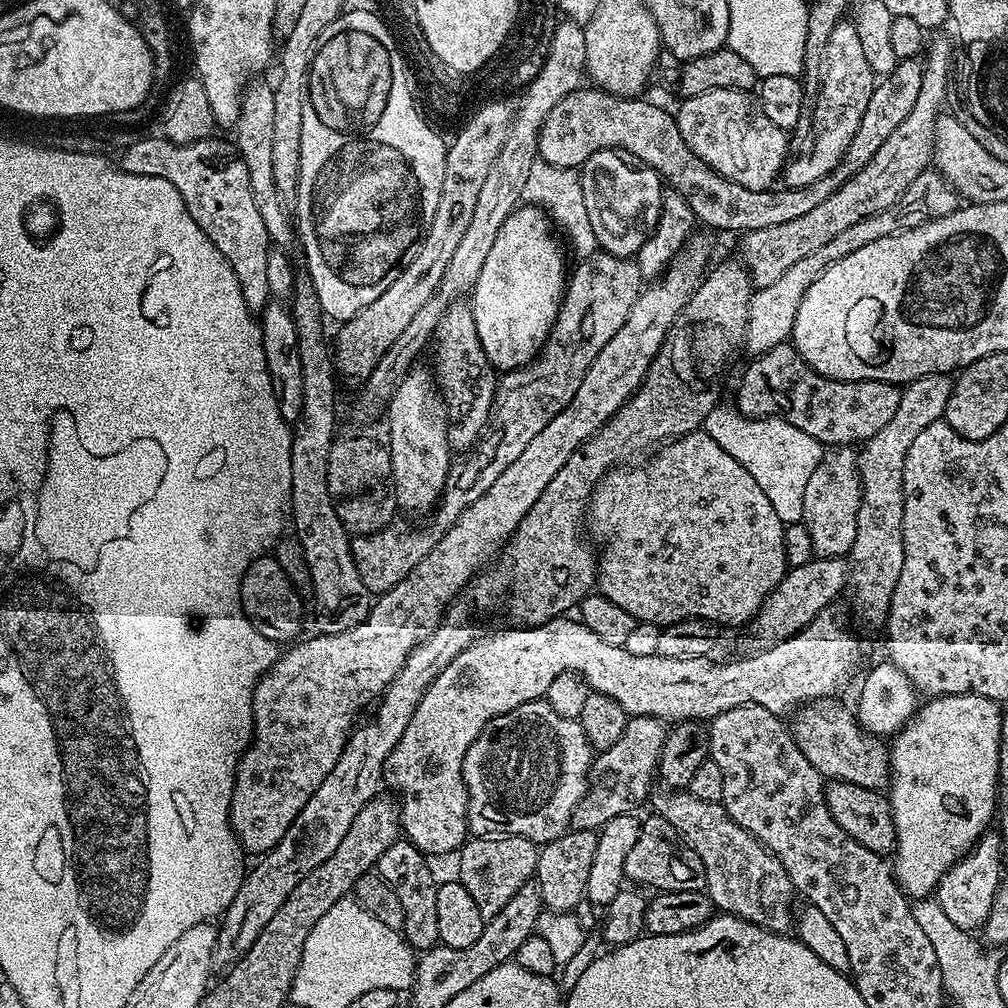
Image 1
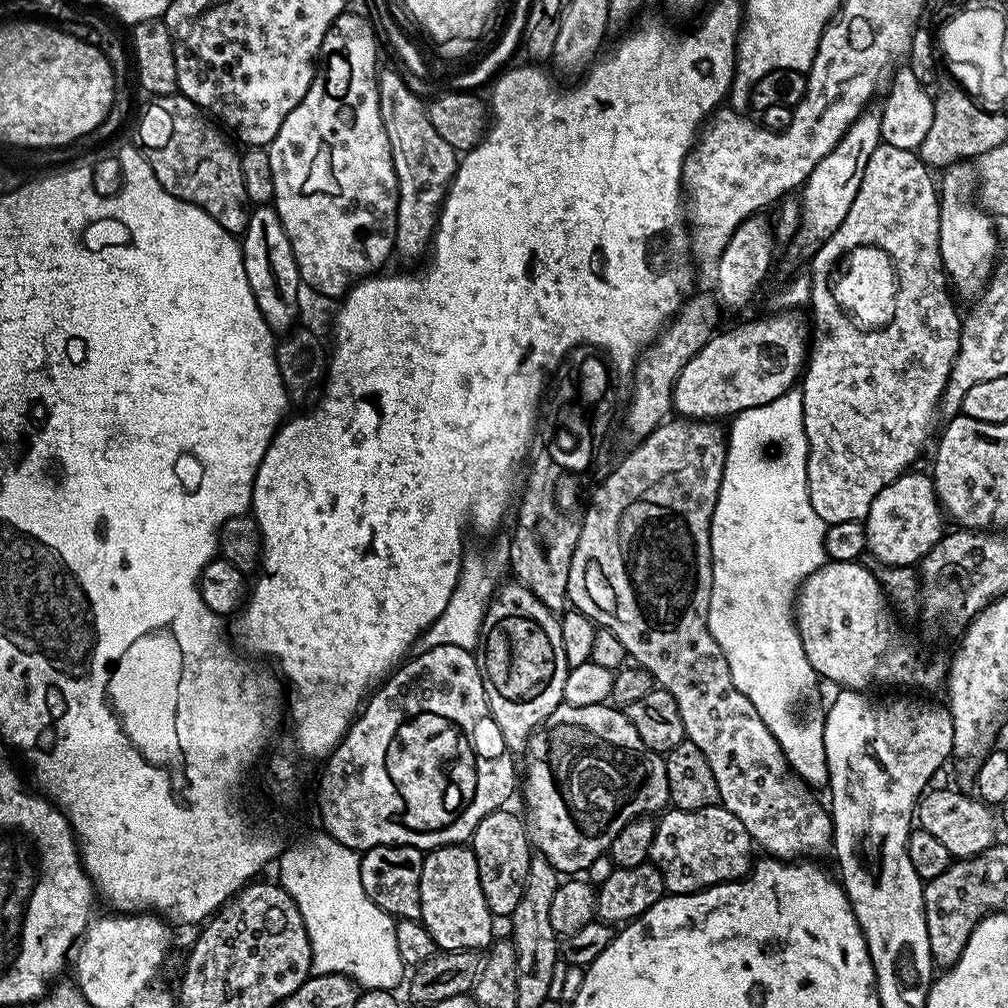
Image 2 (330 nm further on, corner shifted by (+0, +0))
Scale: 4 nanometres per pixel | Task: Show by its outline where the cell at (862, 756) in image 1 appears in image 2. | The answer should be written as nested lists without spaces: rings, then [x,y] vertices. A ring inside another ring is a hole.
[[[935,788],[921,796],[920,803],[916,805],[915,819],[919,827],[934,834],[934,838],[938,838],[938,842],[950,850],[953,858],[977,856],[982,850],[997,843],[996,820],[992,817],[993,809],[989,805],[972,794],[967,796],[952,788]]]

